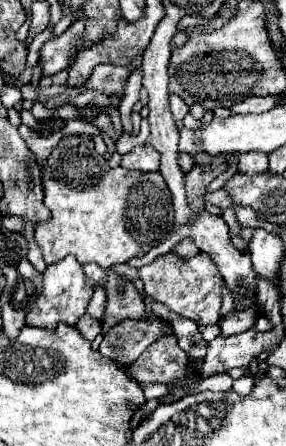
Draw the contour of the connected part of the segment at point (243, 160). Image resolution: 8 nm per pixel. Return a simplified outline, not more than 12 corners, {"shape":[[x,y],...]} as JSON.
{"shape":[[263,152],[237,154],[239,174],[269,172]]}

